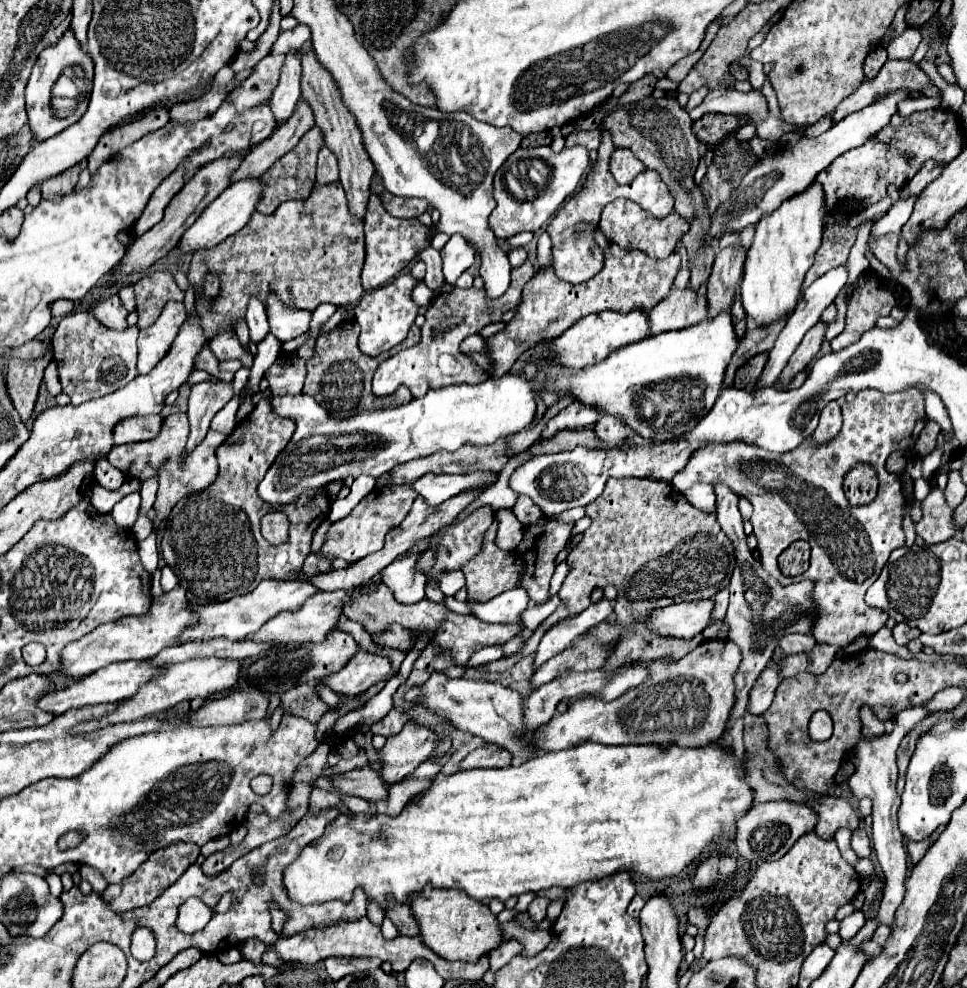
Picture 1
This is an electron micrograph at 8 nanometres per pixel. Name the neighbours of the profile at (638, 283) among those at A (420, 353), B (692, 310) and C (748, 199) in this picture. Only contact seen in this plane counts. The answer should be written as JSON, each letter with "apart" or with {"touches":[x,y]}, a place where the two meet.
{"A":{"touches":[524,287]},"B":{"touches":[662,299]},"C":"apart"}

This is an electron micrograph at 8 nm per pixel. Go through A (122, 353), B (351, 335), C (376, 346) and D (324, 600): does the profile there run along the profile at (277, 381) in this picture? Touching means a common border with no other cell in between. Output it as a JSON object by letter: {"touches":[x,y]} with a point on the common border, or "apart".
{"A":"apart","B":{"touches":[305,376]},"C":"apart","D":"apart"}

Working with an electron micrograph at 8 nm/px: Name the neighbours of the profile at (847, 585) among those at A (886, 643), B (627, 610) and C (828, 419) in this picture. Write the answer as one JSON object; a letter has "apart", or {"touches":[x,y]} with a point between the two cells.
{"A":{"touches":[876,631]},"B":{"touches":[676,489]},"C":{"touches":[836,435]}}

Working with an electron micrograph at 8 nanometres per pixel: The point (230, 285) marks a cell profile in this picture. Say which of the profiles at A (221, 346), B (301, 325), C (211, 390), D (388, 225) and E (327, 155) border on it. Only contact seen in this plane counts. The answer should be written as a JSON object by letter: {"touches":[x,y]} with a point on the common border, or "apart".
{"A":{"touches":[220,331]},"B":{"touches":[284,305]},"C":"apart","D":{"touches":[363,257]},"E":{"touches":[326,183]}}

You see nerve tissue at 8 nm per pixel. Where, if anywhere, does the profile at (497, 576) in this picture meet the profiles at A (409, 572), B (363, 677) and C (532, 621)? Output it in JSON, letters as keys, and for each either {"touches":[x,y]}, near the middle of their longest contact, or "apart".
{"A":"apart","B":"apart","C":"apart"}

